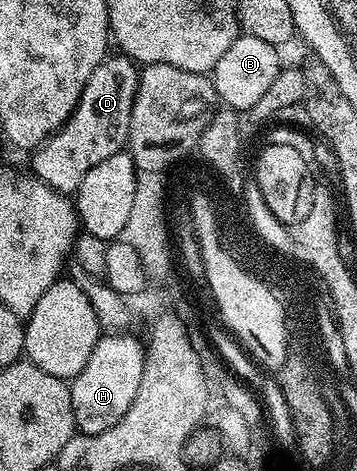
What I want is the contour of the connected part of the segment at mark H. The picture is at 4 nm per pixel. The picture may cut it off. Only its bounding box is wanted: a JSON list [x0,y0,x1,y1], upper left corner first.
[69,334,146,435]

